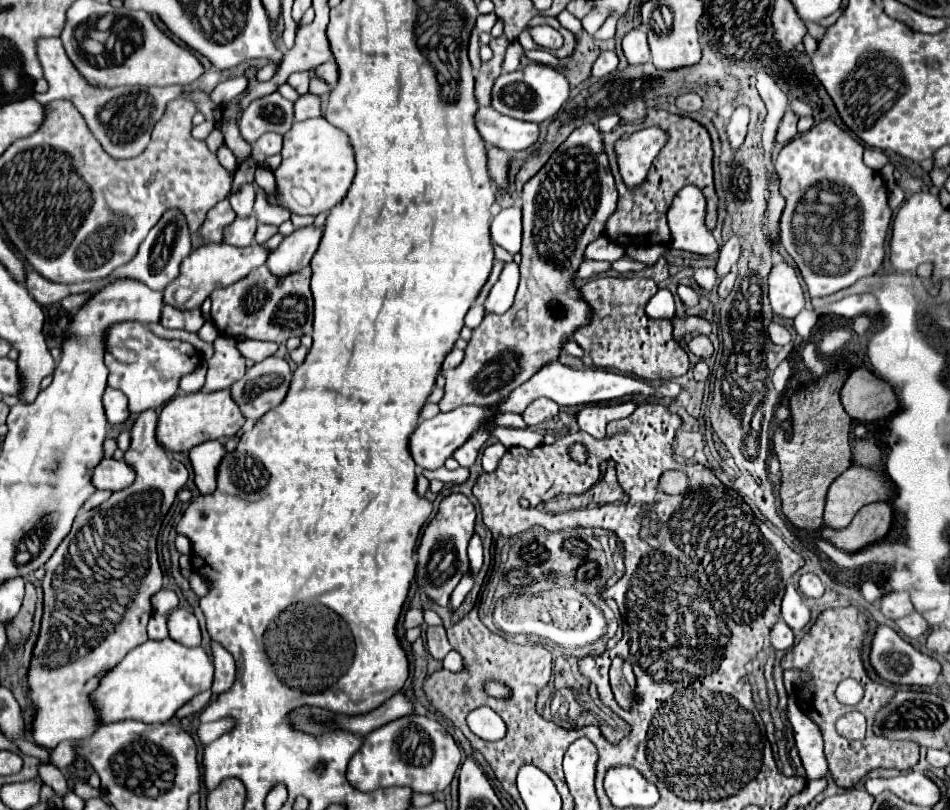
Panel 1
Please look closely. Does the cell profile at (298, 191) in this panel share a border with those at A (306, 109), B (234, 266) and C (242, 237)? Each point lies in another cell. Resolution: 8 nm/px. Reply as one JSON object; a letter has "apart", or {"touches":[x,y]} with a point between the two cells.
{"A":{"touches":[309,118]},"B":"apart","C":"apart"}

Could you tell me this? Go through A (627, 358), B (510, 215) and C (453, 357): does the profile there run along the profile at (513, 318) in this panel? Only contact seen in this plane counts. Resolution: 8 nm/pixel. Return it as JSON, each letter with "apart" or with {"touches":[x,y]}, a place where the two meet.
{"A":{"touches":[590,312]},"B":{"touches":[522,229]},"C":{"touches":[456,365]}}

